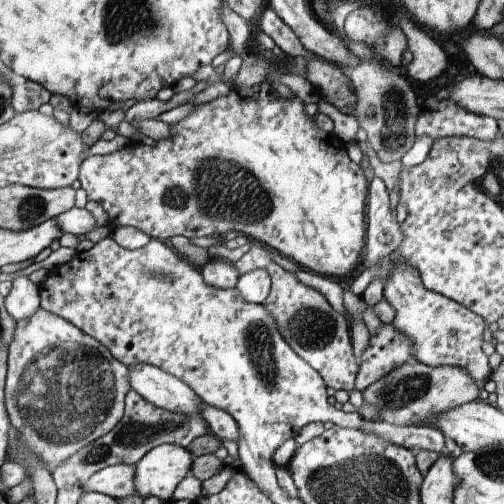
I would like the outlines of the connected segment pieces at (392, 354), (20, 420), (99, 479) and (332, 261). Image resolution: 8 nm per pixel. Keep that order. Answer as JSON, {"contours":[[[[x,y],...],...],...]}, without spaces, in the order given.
{"contours":[[[[381,323],[381,327],[369,335],[362,361],[360,376],[356,380],[359,391],[368,389],[373,382],[392,373],[406,363],[416,363],[413,338],[398,330],[392,323]]],[[[39,307],[32,317],[15,321],[11,343],[7,346],[5,407],[17,434],[17,451],[8,450],[8,458],[22,464],[21,455],[35,455],[49,471],[79,452],[87,444],[108,434],[124,416],[124,396],[130,390],[126,365],[112,351],[64,317]]],[[[112,465],[94,474],[79,493],[94,491],[117,499],[139,496],[134,477],[135,465]]],[[[270,80],[251,87],[240,87],[232,85],[228,94],[213,99],[210,102],[194,106],[185,118],[169,126],[171,135],[156,140],[154,146],[142,145],[130,142],[120,150],[107,155],[92,155],[85,158],[81,166],[80,176],[81,188],[86,191],[87,200],[94,200],[103,206],[106,214],[109,214],[110,226],[126,225],[138,227],[150,238],[161,239],[168,242],[172,236],[181,234],[186,238],[193,239],[200,236],[222,236],[230,230],[237,230],[248,236],[251,241],[263,242],[267,247],[282,256],[298,263],[302,268],[309,268],[315,274],[333,279],[333,276],[348,276],[360,262],[360,254],[364,248],[364,236],[366,236],[366,178],[364,170],[359,164],[354,164],[344,148],[344,141],[338,140],[334,133],[320,130],[312,117],[304,112],[302,100],[295,96],[290,99],[280,97],[275,92],[276,87]]]]}

